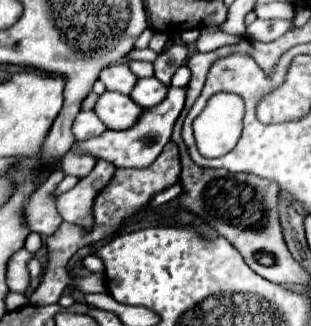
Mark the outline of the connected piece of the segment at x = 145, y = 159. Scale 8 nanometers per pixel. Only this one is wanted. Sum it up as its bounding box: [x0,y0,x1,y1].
[72,87,186,167]

